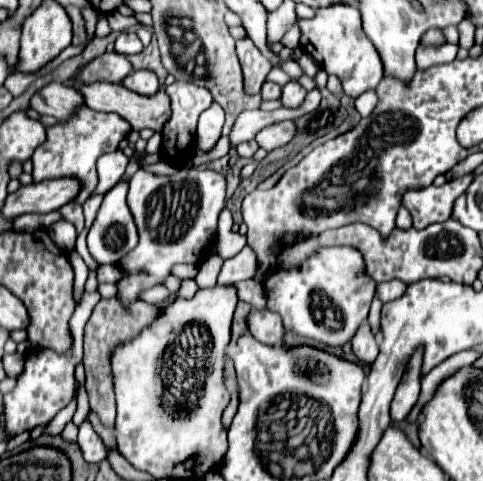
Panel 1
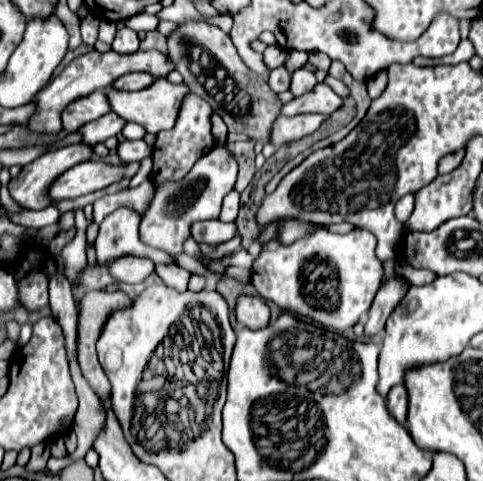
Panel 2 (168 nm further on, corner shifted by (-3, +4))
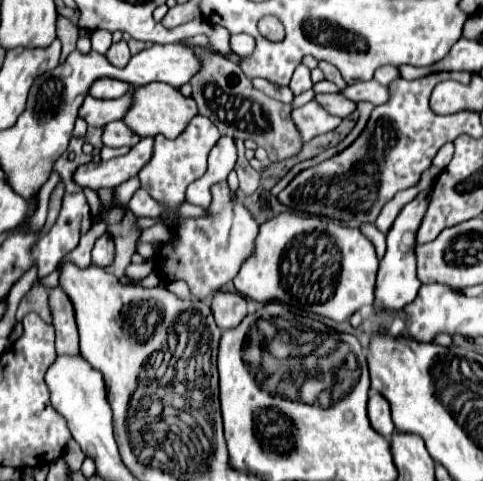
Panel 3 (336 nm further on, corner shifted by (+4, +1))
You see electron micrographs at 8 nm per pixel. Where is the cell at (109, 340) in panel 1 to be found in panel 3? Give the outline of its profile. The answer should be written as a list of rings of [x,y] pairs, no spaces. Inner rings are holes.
[[[54,287],[50,291],[50,307],[52,307],[52,315],[54,315],[52,323],[56,329],[58,355],[80,355],[80,339],[78,339],[74,305],[60,287]]]

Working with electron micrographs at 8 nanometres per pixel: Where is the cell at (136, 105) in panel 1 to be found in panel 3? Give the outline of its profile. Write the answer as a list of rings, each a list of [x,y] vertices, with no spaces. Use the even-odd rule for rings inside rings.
[[[148,83],[144,87],[136,87],[132,93],[132,105],[122,121],[140,137],[164,135],[168,139],[176,139],[176,135],[180,135],[180,131],[184,131],[188,125],[188,119],[192,119],[196,113],[198,109],[192,97],[184,97],[178,89],[168,87],[166,83]]]

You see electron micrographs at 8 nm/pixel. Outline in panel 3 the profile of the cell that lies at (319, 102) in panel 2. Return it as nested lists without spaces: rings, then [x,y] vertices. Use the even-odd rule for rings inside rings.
[[[316,93],[314,95],[314,101],[318,105],[322,105],[330,115],[336,115],[336,117],[350,115],[356,109],[356,103],[354,101],[348,101],[340,93]]]

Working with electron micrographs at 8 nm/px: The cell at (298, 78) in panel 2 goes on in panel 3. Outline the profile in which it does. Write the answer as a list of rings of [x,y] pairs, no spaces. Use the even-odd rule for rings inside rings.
[[[298,65],[294,75],[292,75],[292,81],[290,81],[290,89],[294,95],[300,95],[308,89],[312,89],[312,81],[310,81],[310,69],[304,67],[304,65]]]

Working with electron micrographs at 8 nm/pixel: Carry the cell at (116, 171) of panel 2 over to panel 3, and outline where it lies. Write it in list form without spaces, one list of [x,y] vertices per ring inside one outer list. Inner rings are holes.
[[[142,137],[128,155],[116,157],[112,161],[100,161],[100,163],[86,163],[80,165],[72,179],[76,185],[80,185],[82,189],[92,189],[92,191],[100,191],[100,189],[112,189],[124,181],[128,181],[130,177],[136,177],[140,167],[144,167],[144,163],[150,159],[152,155],[152,143],[154,137]]]

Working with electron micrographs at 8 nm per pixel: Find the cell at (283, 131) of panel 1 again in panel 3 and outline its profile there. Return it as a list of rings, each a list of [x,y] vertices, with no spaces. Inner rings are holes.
[[[310,101],[310,103],[292,111],[292,121],[294,121],[302,141],[310,141],[316,135],[322,135],[322,133],[336,129],[342,119],[328,115],[318,103]]]

